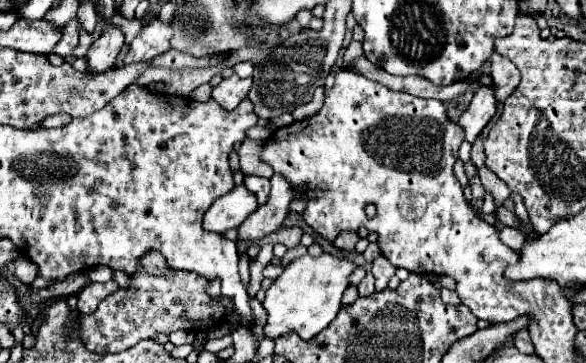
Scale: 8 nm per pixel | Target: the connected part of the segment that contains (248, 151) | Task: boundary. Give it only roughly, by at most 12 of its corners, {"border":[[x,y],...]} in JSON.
{"border":[[243,141],[237,155],[243,177],[273,177],[259,159],[263,141]]}

